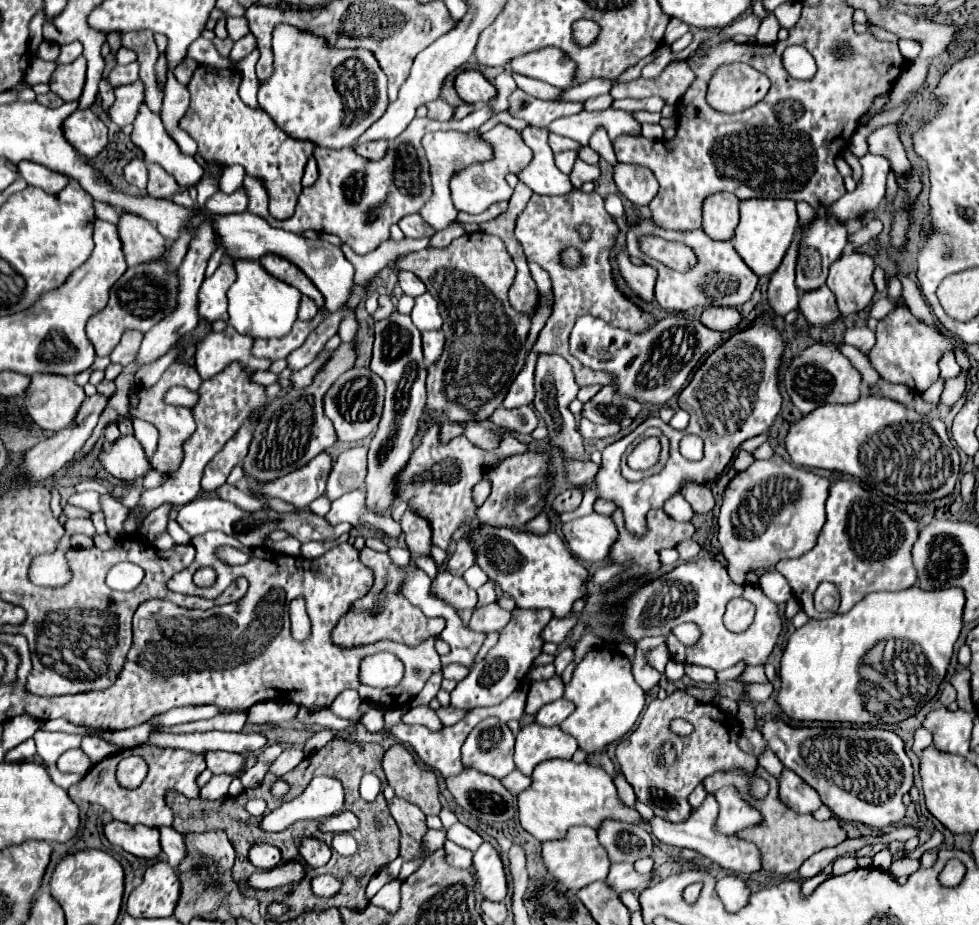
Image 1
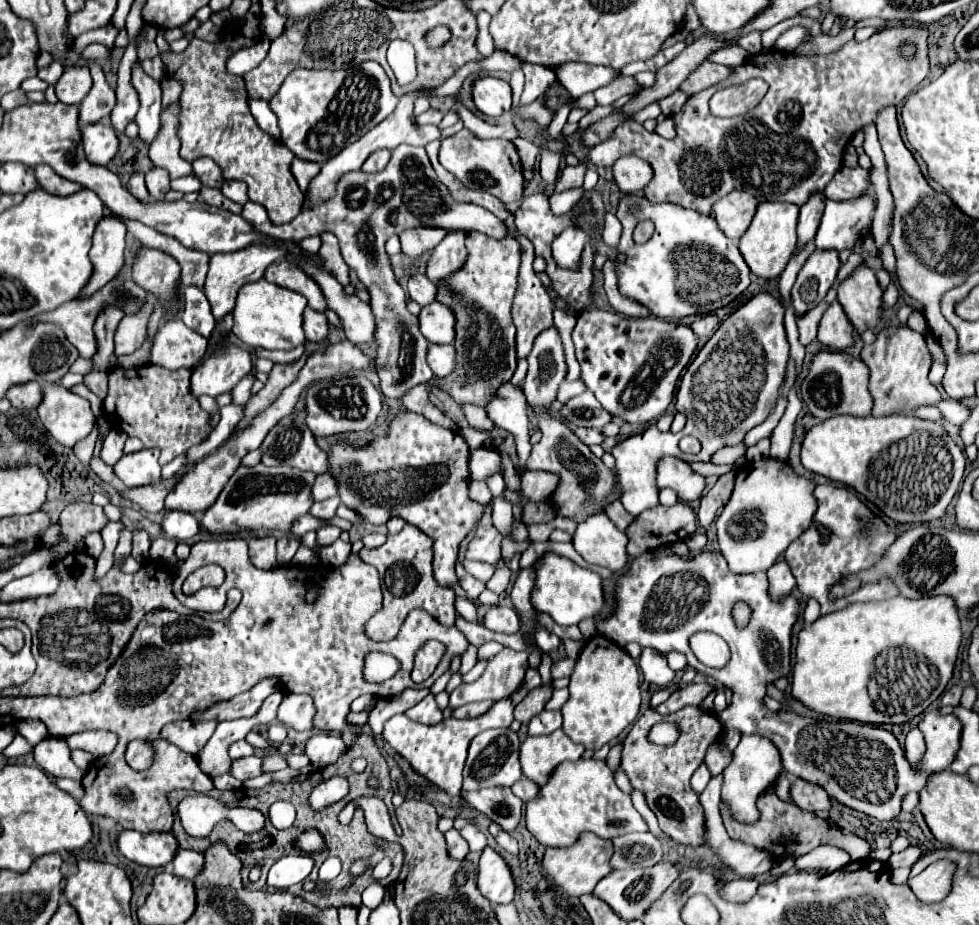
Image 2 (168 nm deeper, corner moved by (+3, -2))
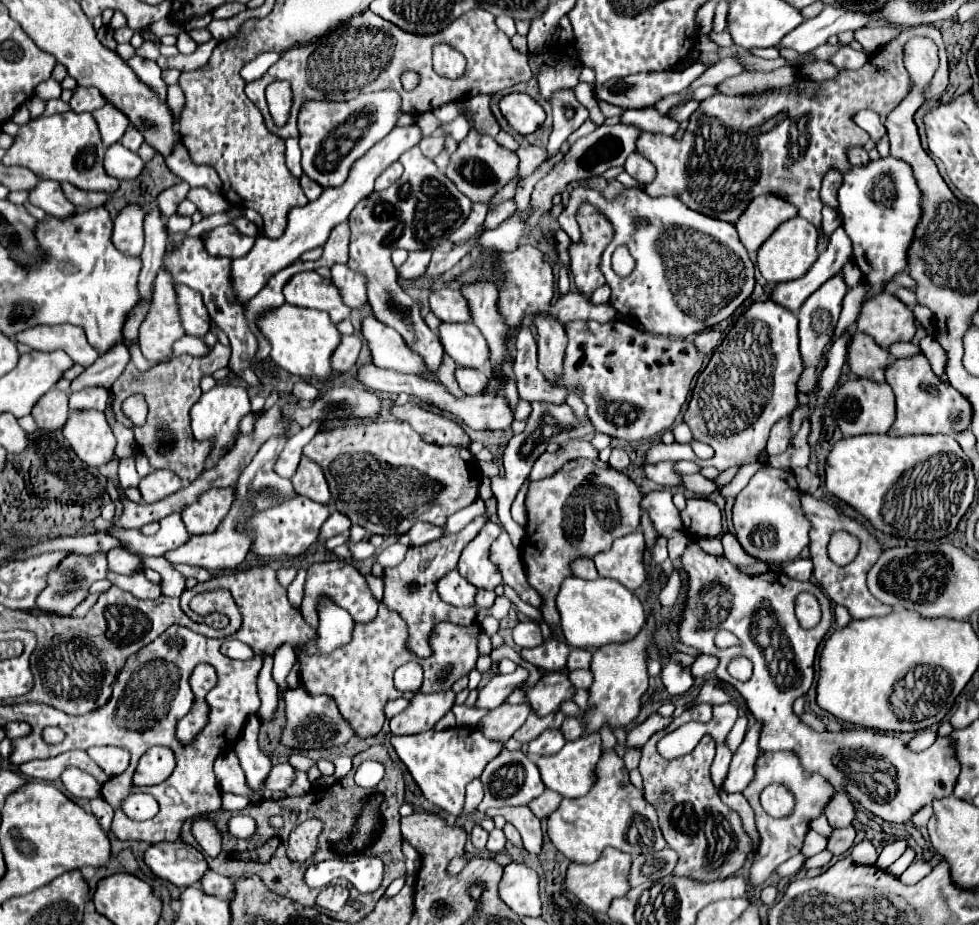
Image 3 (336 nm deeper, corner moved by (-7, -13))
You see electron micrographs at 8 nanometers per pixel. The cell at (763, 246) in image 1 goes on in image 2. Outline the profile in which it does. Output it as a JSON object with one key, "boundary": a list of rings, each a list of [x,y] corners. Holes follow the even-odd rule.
{"boundary":[[[763,202],[759,204],[751,226],[743,234],[739,242],[739,250],[751,268],[753,274],[761,278],[777,278],[785,270],[793,250],[797,248],[797,218],[799,206],[789,202]]]}

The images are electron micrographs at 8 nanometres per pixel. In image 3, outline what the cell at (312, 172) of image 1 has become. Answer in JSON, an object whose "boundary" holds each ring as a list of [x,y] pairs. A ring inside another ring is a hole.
{"boundary":[[[301,175],[301,177],[299,177],[299,181],[301,181],[301,189],[303,189],[303,193],[307,195],[307,199],[309,199],[309,201],[317,199],[317,197],[323,193],[323,187],[321,187],[321,185],[317,185],[315,181],[311,181],[307,175]]]}

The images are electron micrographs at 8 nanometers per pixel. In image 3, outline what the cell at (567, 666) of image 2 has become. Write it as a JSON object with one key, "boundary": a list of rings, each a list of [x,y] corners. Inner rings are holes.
{"boundary":[[[575,669],[575,671],[569,673],[569,681],[571,681],[577,689],[589,689],[589,685],[591,685],[591,681],[593,681],[593,675],[591,675],[591,671],[587,671],[587,669]]]}

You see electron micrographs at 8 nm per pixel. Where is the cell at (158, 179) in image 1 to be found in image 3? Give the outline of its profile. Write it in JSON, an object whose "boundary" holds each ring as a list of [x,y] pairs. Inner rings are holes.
{"boundary":[[[179,183],[179,185],[173,185],[173,187],[169,187],[169,189],[165,189],[165,191],[159,193],[157,205],[159,205],[163,217],[169,217],[171,213],[177,211],[177,205],[187,197],[189,189],[191,187],[187,183]]]}

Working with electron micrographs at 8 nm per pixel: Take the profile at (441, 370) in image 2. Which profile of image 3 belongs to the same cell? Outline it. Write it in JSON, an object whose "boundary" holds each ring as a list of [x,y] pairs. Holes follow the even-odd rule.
{"boundary":[[[459,365],[455,369],[455,379],[467,395],[479,395],[483,391],[483,385],[487,385],[487,371],[485,369],[467,369],[467,367]]]}

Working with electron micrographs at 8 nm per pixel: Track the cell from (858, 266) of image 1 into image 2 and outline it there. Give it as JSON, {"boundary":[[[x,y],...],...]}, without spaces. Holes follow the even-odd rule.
{"boundary":[[[865,264],[859,266],[845,282],[839,284],[837,292],[839,292],[839,298],[837,298],[839,304],[843,306],[847,318],[851,320],[851,324],[855,326],[855,330],[857,330],[859,334],[863,334],[865,330],[871,330],[871,328],[877,326],[877,322],[879,322],[881,316],[883,316],[883,300],[881,300],[883,290],[881,290],[881,286],[877,284],[877,278],[875,278],[875,272],[873,272],[873,270],[869,270]]]}

